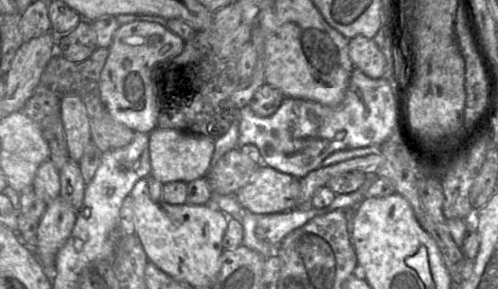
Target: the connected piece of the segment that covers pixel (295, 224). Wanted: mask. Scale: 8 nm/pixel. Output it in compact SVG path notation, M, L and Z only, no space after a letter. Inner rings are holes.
M310 205L272 214L244 211L241 216L241 224L244 229L242 244L268 259L276 253L276 247L280 245L284 237L305 225L316 214L317 212ZM256 226L265 228L267 240L257 238Z

